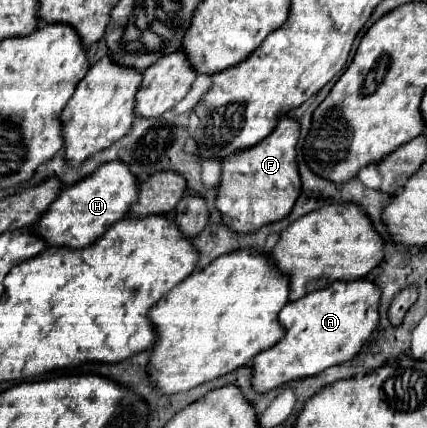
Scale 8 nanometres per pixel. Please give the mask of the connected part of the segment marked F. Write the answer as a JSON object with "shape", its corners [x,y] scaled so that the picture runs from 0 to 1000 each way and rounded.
{"shape":[[[663,273],[625,329],[522,376],[504,488],[518,498],[518,516],[532,535],[550,544],[593,544],[616,526],[644,521],[677,502],[705,442],[691,376],[696,325],[700,287],[691,278]]]}

